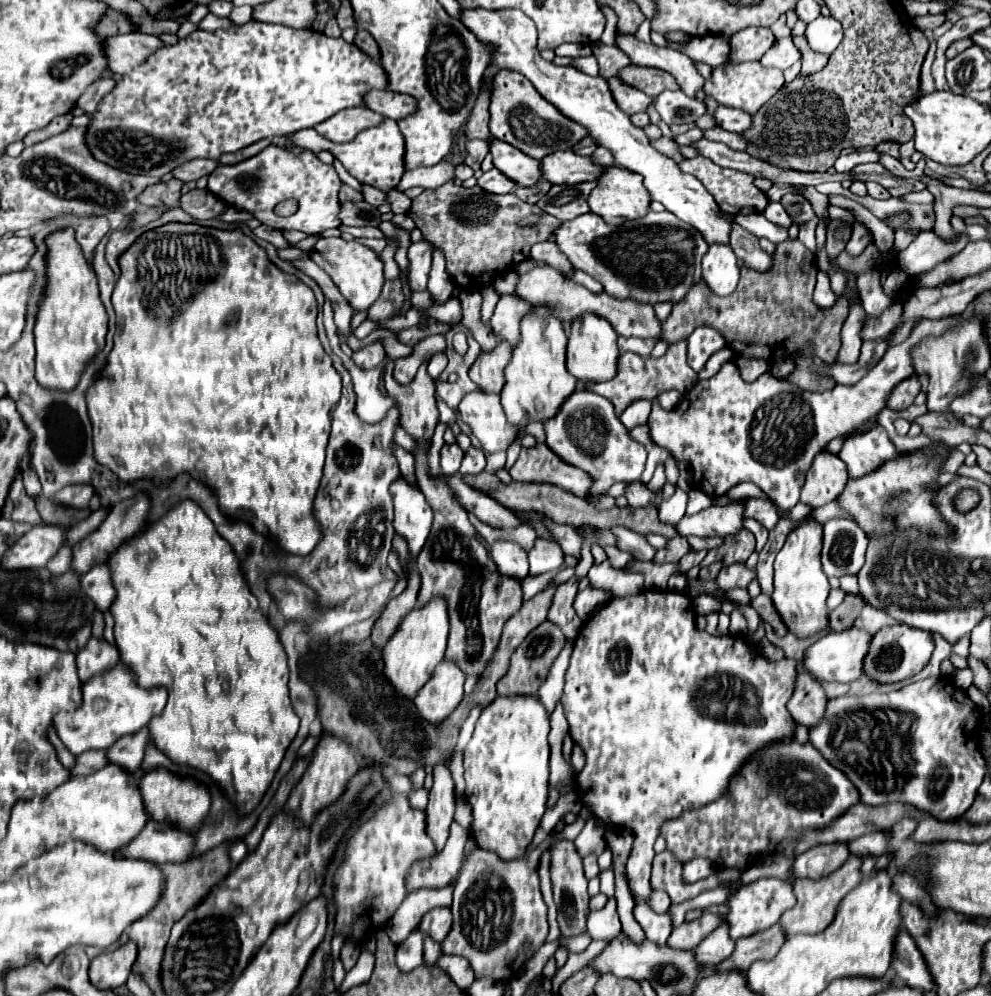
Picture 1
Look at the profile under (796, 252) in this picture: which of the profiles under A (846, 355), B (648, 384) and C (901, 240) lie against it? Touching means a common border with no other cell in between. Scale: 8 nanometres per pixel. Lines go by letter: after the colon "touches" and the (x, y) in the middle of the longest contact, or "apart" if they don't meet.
A: touches (840, 335)
B: touches (678, 341)
C: apart

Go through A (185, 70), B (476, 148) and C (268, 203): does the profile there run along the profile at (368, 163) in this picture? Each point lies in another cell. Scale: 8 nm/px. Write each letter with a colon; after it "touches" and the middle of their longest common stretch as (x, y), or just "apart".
A: touches (301, 129)
B: apart
C: touches (309, 149)

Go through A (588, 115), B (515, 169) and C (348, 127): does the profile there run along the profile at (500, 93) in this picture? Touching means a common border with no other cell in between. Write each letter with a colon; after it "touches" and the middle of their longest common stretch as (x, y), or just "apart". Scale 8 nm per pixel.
A: touches (541, 97)
B: touches (518, 149)
C: apart

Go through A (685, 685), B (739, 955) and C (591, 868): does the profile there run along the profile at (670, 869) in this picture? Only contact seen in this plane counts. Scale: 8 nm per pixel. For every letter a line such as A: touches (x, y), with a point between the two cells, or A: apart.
A: touches (650, 873)
B: apart
C: apart

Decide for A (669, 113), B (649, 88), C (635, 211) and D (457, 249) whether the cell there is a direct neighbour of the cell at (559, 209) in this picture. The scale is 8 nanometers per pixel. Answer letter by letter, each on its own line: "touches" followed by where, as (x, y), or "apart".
A: apart
B: apart
C: touches (588, 196)
D: touches (548, 213)

